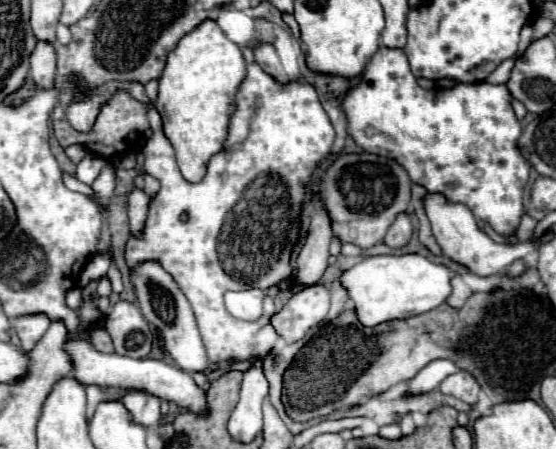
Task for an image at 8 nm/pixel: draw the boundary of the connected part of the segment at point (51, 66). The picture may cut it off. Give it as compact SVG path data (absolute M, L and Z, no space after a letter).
M38 43L30 55L30 79L40 89L52 89L56 77L56 53L50 43Z

